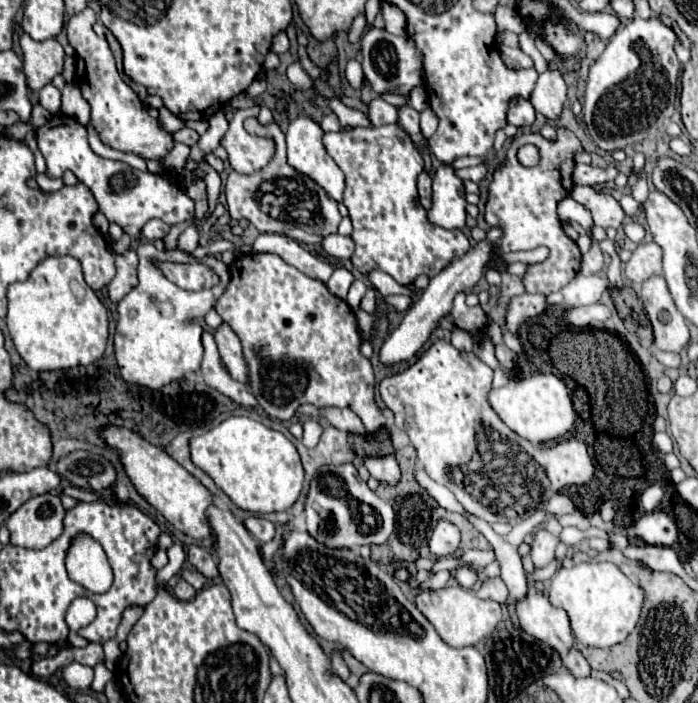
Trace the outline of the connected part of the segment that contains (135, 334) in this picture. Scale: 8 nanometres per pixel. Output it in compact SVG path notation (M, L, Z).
M140 242L138 248L138 286L132 288L118 302L118 320L114 332L114 352L122 378L130 384L138 384L150 390L160 390L164 384L184 378L188 372L196 372L202 362L204 346L202 346L202 324L206 312L216 304L230 282L230 268L214 258L204 256L200 262L210 264L214 272L220 276L220 284L206 292L188 292L166 280L158 268L154 268L152 260L178 260L194 264L196 258L178 248L174 250L156 250L150 242Z

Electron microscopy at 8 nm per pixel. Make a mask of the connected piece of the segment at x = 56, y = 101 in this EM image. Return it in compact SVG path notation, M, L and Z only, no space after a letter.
M48 84L46 88L42 88L42 92L40 92L40 104L46 108L46 110L50 110L52 114L56 114L58 110L60 110L60 90L56 88L56 86L52 86L52 84Z

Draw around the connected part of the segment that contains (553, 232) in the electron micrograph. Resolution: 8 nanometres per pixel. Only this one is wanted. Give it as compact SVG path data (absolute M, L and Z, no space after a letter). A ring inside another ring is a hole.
M558 128L558 140L550 142L542 138L540 134L524 134L512 140L506 162L500 170L494 172L494 180L490 184L488 202L486 202L486 222L490 226L502 226L504 236L500 242L502 252L514 252L514 250L528 250L546 246L550 248L548 260L542 264L532 264L528 274L522 278L528 292L556 292L562 286L566 286L580 268L580 250L574 240L570 240L560 226L556 204L566 198L572 190L572 170L574 170L574 154L580 152L578 138L564 128ZM524 144L534 144L540 154L538 166L526 168L518 162L516 154L518 148Z

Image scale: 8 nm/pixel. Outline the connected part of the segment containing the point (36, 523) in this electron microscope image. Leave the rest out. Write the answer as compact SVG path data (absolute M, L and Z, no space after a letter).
M42 494L24 502L8 520L10 544L40 550L62 534L62 516L66 510L58 496Z

